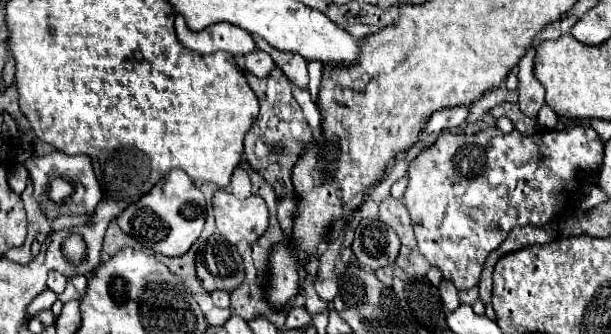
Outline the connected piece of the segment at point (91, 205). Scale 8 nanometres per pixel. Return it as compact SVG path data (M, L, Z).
M51 151L47 155L33 155L31 159L27 159L25 167L27 167L29 175L31 175L31 181L33 181L33 187L35 187L35 199L39 201L41 209L53 209L55 207L55 203L47 197L49 181L55 179L55 177L63 177L63 179L67 179L75 187L75 191L71 195L71 201L73 203L69 203L71 205L69 211L75 213L75 215L83 215L83 213L91 215L95 211L97 203L103 197L103 191L99 187L99 181L97 181L97 177L93 173L91 159L87 155L67 155L67 153L61 153L61 151Z

